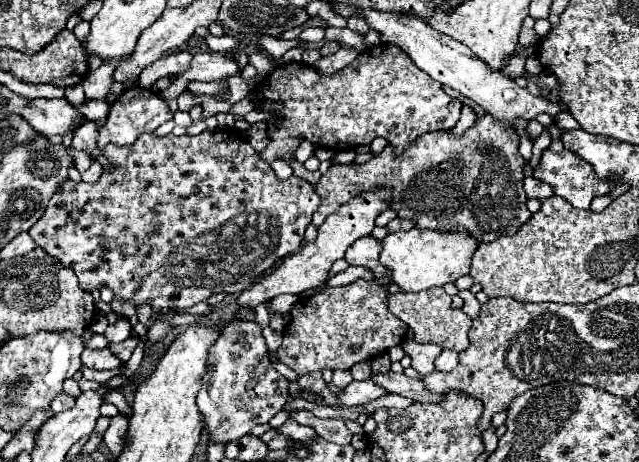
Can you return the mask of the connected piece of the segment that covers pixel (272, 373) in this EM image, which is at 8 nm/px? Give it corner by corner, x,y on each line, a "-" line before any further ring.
232,320
222,330
208,356
208,374
204,388
196,398
202,412
208,440
214,444
228,444
246,436
254,426
266,424
286,404
288,380
272,366
268,358
266,340
258,322

